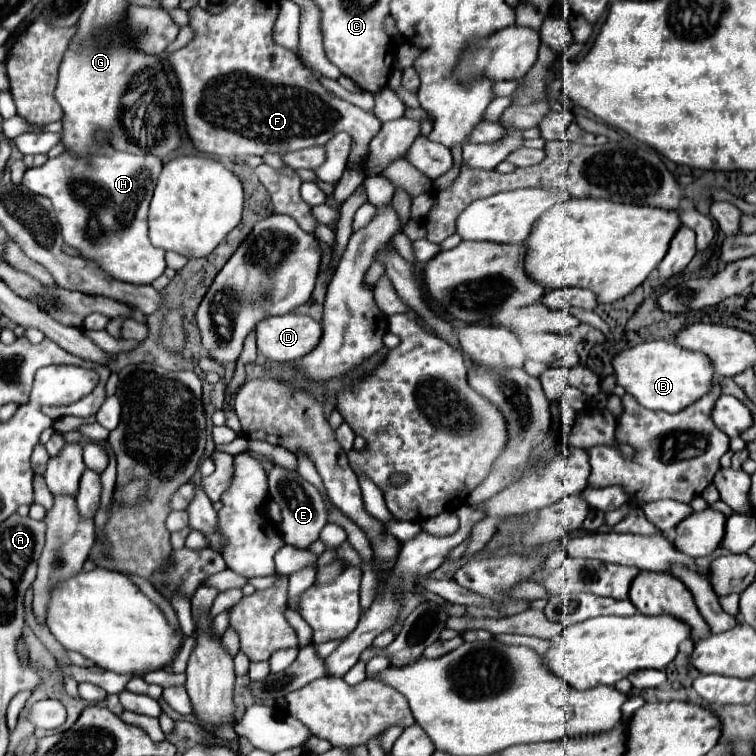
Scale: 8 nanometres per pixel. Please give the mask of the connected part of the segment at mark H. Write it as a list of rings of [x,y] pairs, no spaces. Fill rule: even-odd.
[[[96,131],[94,135],[94,151],[88,155],[78,157],[76,153],[64,151],[62,155],[48,159],[40,167],[30,167],[24,175],[22,185],[30,189],[32,193],[44,195],[52,201],[58,223],[62,227],[64,243],[78,249],[80,257],[94,261],[104,273],[118,281],[126,281],[132,285],[150,285],[154,279],[158,279],[164,269],[164,249],[158,249],[148,239],[148,205],[158,181],[158,175],[162,171],[162,161],[152,155],[134,155],[128,151],[120,151],[110,145],[110,139],[106,133]]]

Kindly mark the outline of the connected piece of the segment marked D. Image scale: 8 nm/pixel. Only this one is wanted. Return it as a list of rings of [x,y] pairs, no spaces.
[[[286,313],[256,325],[256,343],[268,361],[290,363],[308,355],[322,339],[322,325],[308,315]]]

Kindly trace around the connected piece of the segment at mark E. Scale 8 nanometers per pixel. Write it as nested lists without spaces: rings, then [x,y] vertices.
[[[274,465],[268,473],[268,493],[270,499],[276,501],[282,509],[282,525],[280,525],[280,535],[286,545],[298,547],[298,549],[308,549],[310,543],[318,539],[320,529],[326,525],[326,507],[324,501],[318,493],[318,489],[304,481],[298,471]]]

